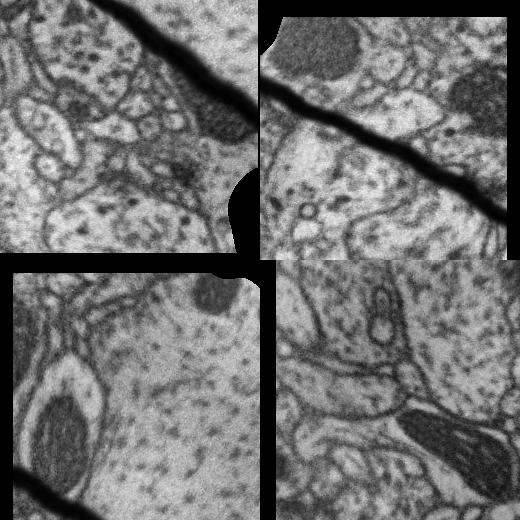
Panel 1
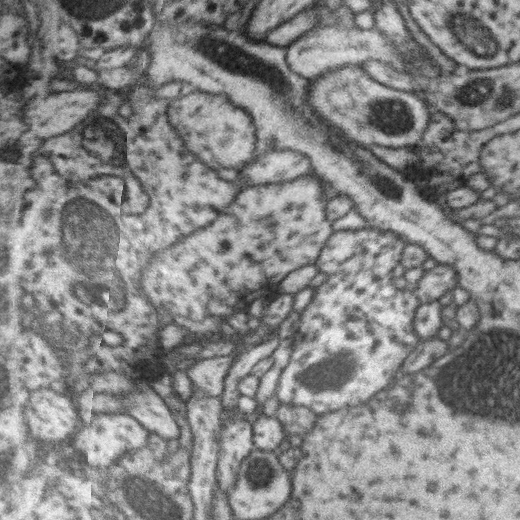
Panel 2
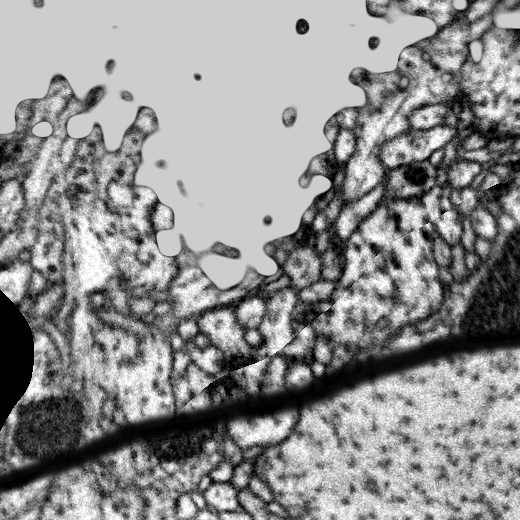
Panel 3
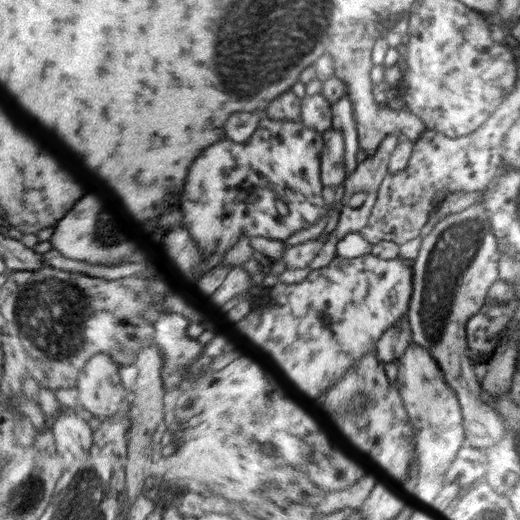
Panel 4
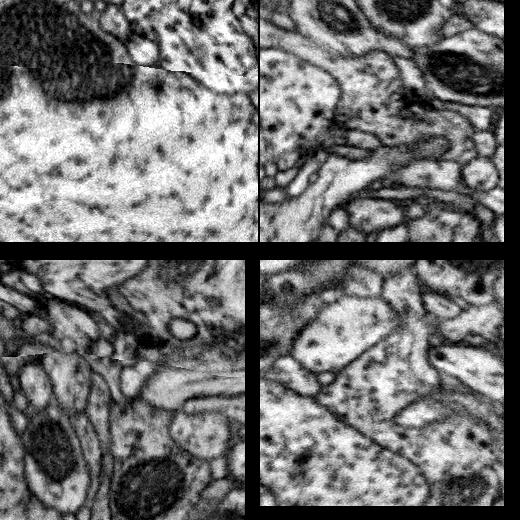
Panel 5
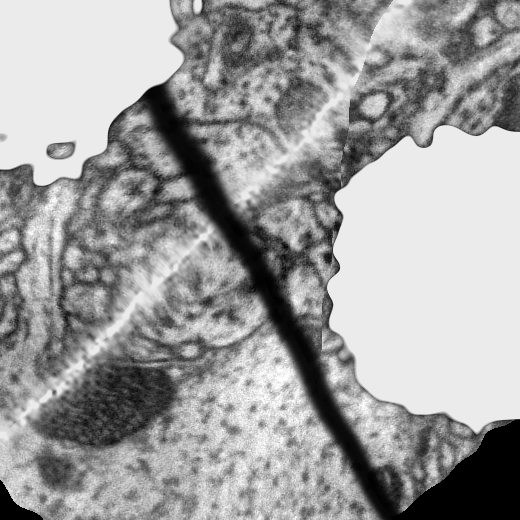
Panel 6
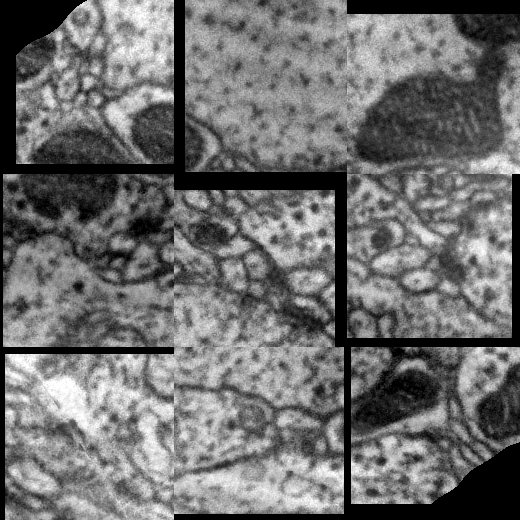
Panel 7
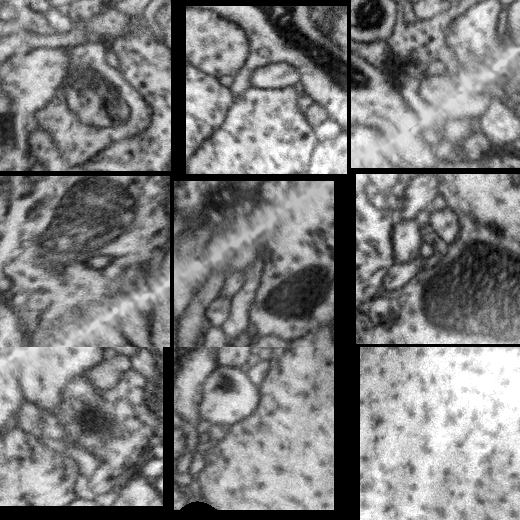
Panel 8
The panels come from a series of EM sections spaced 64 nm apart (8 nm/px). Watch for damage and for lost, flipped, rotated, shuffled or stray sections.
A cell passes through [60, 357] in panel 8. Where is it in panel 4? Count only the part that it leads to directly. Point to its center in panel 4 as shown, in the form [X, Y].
[99, 390]

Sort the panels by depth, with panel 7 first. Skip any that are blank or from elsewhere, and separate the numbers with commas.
7, 3, 1, 4, 5, 6, 2, 8

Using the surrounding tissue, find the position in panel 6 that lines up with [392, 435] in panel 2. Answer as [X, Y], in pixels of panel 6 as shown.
[235, 379]

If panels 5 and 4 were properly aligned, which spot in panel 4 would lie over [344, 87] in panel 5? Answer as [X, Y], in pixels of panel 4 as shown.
[462, 137]

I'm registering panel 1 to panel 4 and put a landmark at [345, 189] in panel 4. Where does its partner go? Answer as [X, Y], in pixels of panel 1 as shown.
[55, 111]

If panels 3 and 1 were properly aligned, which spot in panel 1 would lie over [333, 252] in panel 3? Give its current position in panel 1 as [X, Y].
[19, 2]

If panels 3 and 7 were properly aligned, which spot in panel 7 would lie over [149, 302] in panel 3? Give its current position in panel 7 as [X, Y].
[99, 321]

